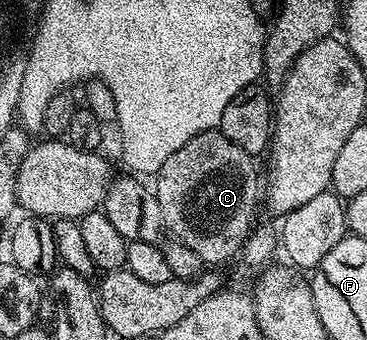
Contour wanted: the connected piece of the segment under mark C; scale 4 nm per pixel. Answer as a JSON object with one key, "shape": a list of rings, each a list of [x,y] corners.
{"shape":[[[217,128],[198,133],[184,147],[180,147],[173,155],[168,155],[168,163],[160,167],[156,174],[158,189],[156,196],[162,212],[162,223],[167,230],[170,229],[175,238],[183,241],[200,259],[210,267],[218,267],[221,261],[229,257],[237,258],[240,250],[246,243],[246,238],[252,232],[254,221],[254,208],[260,205],[260,177],[258,169],[254,166],[255,158],[248,151],[236,147],[232,139],[228,139]]]}

